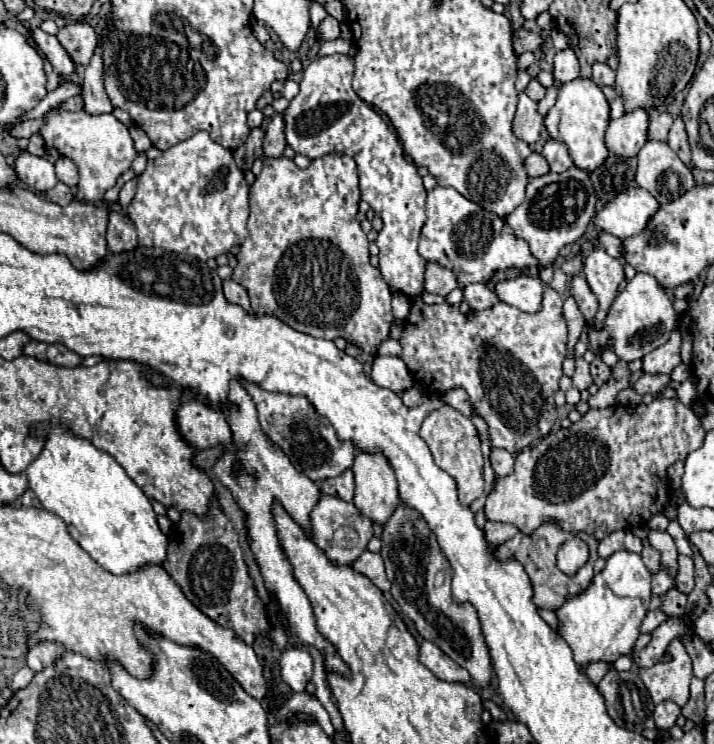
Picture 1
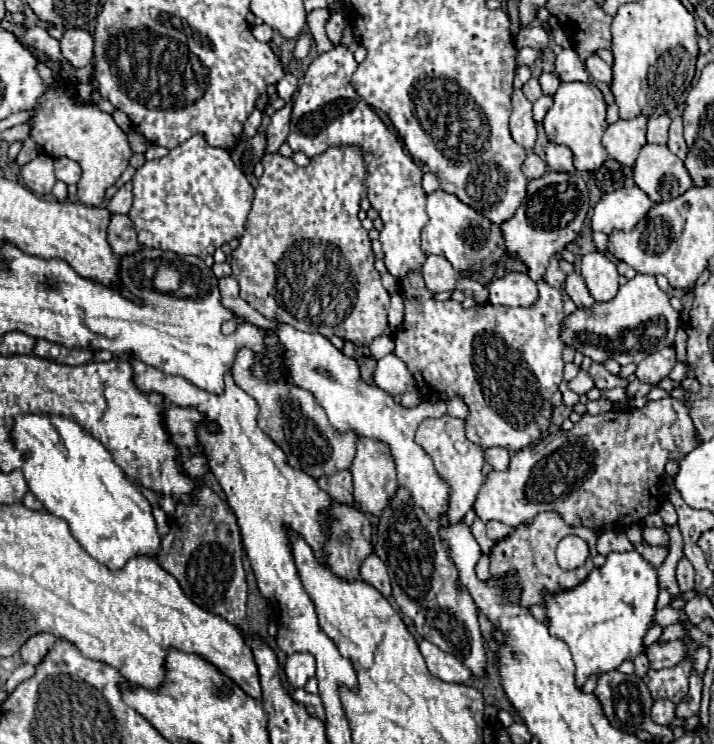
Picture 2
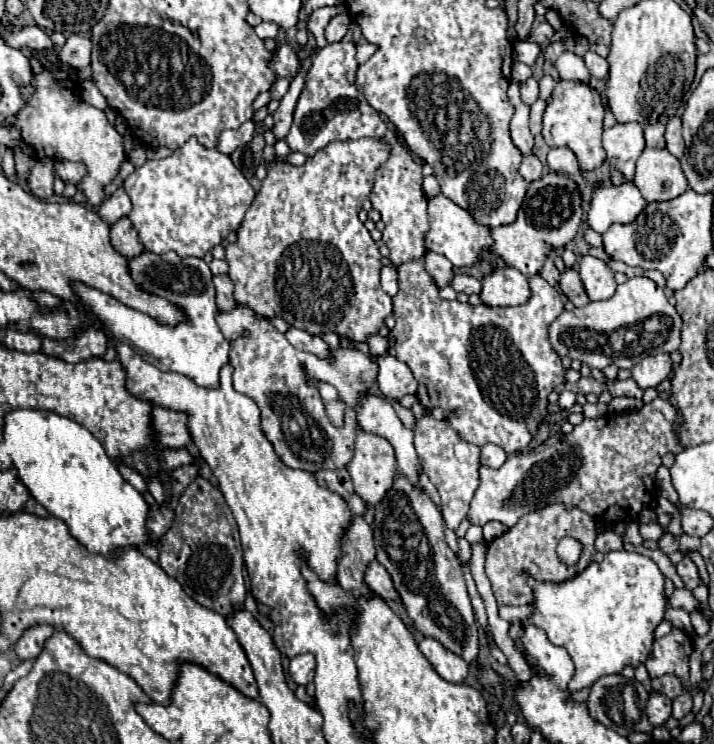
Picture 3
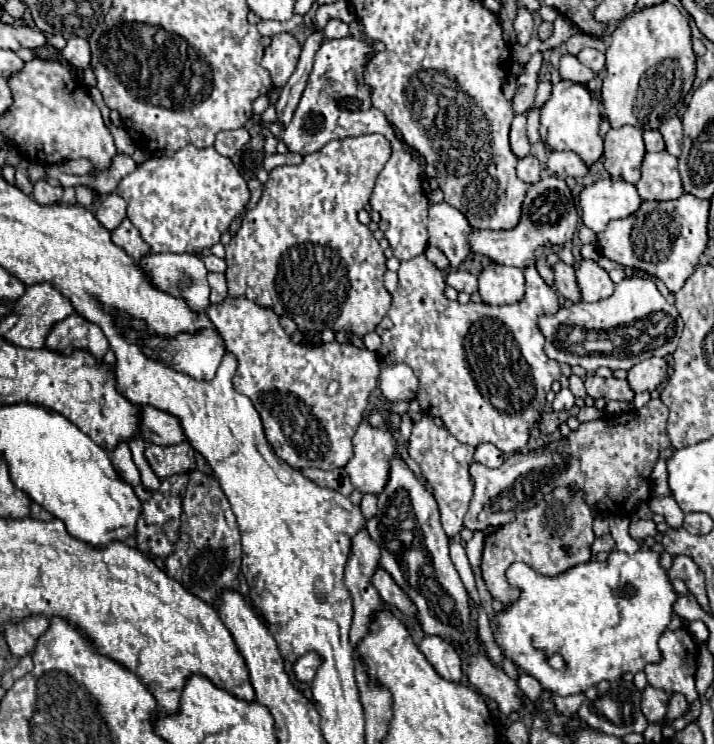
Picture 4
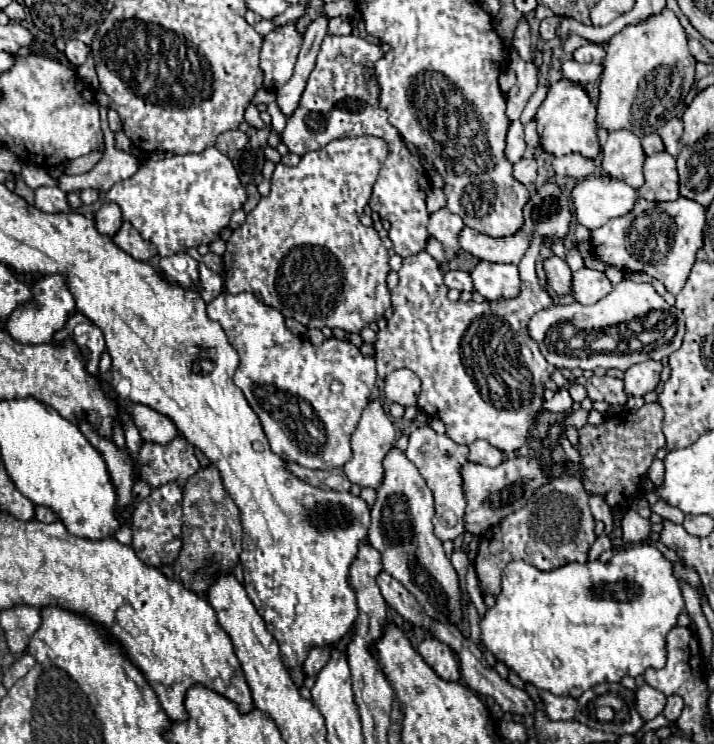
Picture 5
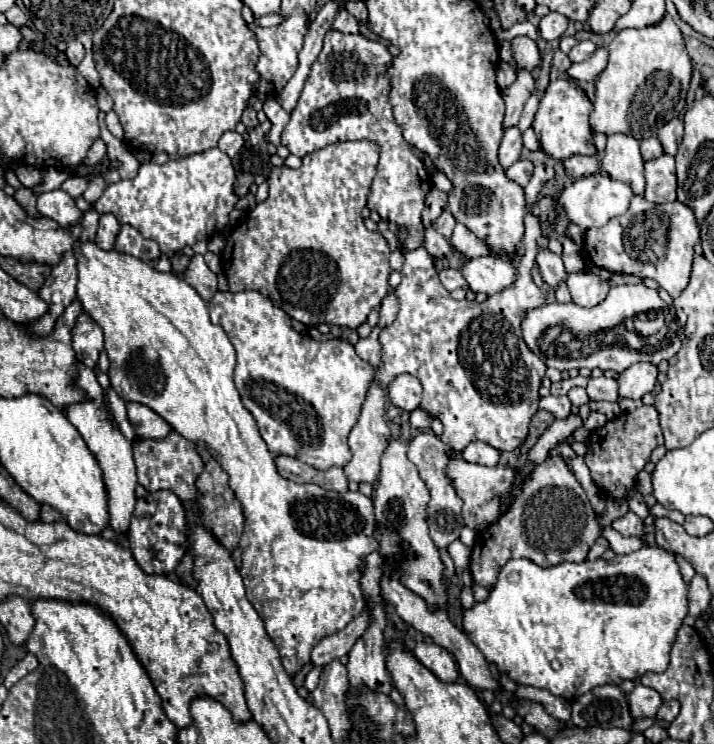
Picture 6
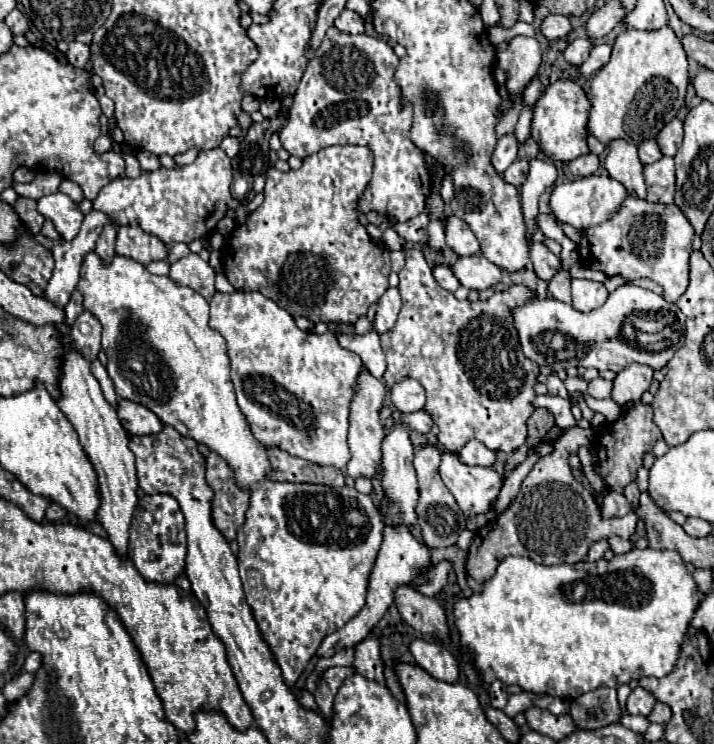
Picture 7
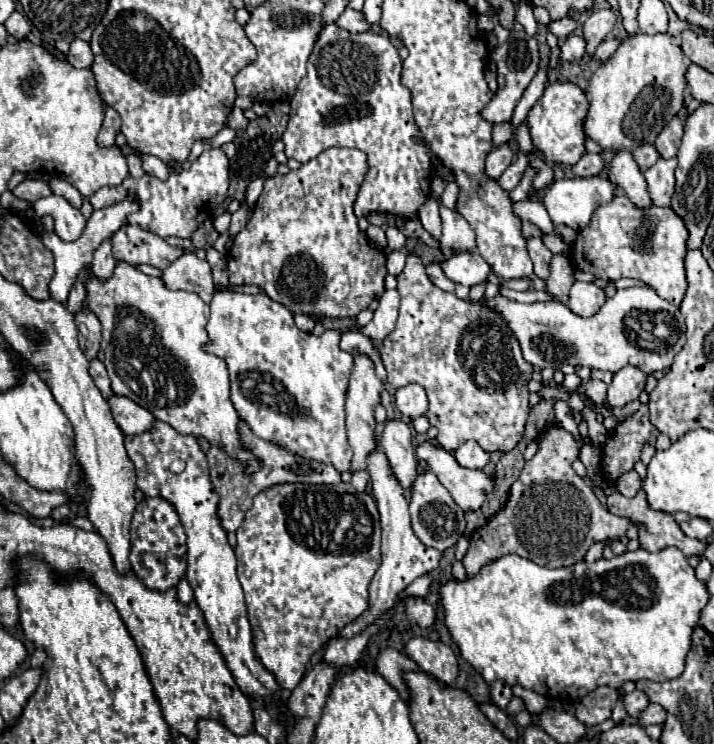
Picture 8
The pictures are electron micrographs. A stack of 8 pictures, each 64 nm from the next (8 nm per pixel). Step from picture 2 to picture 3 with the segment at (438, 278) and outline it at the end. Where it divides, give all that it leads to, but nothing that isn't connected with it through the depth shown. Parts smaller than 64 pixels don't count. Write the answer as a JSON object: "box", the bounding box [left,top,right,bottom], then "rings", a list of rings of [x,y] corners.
{"box":[426,252,454,288],"rings":[[[426,252],[426,270],[434,278],[434,282],[438,284],[438,288],[448,286],[450,280],[452,280],[452,276],[454,276],[450,260],[446,260],[446,256],[436,254],[436,252]]]}

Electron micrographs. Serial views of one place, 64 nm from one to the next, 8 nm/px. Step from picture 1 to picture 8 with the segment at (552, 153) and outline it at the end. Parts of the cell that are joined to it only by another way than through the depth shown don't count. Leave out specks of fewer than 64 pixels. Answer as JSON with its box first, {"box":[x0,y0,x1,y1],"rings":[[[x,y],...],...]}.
{"box":[574,154,606,176],"rings":[[[584,154],[574,166],[574,176],[606,176],[606,166],[600,154]]]}

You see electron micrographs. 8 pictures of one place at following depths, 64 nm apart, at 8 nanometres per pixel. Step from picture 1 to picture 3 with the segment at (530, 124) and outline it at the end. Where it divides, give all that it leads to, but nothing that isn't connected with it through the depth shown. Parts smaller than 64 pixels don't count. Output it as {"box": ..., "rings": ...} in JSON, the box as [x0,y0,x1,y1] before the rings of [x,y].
{"box":[508,82,534,156],"rings":[[[510,82],[510,86],[508,86],[508,100],[516,108],[516,112],[512,116],[512,122],[510,122],[510,136],[512,136],[514,146],[526,156],[528,152],[532,152],[532,146],[534,146],[534,138],[528,130],[528,110],[530,108],[526,104],[522,104],[516,82]]]}

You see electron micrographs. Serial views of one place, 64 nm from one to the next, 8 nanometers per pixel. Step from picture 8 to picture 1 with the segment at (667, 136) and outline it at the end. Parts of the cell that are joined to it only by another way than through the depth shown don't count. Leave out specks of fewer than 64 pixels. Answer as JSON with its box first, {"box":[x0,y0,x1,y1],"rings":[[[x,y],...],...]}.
{"box":[668,116,690,166],"rings":[[[680,116],[674,118],[674,124],[672,124],[670,134],[668,134],[668,146],[680,156],[680,160],[682,160],[684,164],[690,166],[690,146],[688,146],[684,122],[682,122]]]}

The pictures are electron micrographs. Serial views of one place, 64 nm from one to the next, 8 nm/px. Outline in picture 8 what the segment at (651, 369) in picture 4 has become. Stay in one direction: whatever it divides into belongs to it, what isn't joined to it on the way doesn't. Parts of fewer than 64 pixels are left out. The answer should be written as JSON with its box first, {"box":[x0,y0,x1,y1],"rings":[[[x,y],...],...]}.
{"box":[606,366,646,408],"rings":[[[626,366],[618,370],[608,386],[606,402],[612,408],[622,408],[624,404],[638,398],[638,394],[644,390],[644,382],[646,382],[646,374],[640,368]]]}

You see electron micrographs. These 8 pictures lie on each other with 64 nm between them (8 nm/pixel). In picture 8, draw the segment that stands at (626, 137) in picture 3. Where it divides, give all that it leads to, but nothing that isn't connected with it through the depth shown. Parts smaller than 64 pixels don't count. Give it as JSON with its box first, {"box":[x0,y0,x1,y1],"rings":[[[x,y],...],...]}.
{"box":[610,150,652,208],"rings":[[[620,150],[610,162],[610,178],[622,188],[636,208],[650,208],[652,200],[646,190],[646,180],[640,168],[636,166],[628,150]]]}

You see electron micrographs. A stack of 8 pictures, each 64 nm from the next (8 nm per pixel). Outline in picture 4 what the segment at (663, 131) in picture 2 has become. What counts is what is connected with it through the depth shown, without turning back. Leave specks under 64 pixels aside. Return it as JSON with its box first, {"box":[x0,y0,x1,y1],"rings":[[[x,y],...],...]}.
{"box":[644,130,664,152],"rings":[[[646,130],[644,132],[644,144],[646,144],[648,152],[660,152],[660,150],[664,150],[664,140],[662,140],[658,130]]]}

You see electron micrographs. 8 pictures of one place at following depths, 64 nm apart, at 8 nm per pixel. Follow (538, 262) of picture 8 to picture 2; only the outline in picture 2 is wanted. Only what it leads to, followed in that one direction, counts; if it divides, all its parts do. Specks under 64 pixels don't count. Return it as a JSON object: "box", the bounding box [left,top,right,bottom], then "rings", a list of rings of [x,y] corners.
{"box":[564,272,594,308],"rings":[[[572,272],[566,276],[564,290],[574,300],[574,304],[578,308],[590,308],[594,304],[594,298],[590,296],[590,292],[588,292],[588,288],[586,288],[586,284],[578,272]]]}

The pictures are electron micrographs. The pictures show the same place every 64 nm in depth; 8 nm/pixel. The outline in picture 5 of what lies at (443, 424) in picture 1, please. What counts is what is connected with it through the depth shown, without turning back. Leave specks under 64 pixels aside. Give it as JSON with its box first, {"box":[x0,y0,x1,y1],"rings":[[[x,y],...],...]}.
{"box":[406,424,468,542],"rings":[[[428,424],[416,428],[408,440],[406,456],[410,462],[416,464],[416,468],[420,470],[422,478],[426,480],[428,488],[434,494],[434,534],[442,542],[454,540],[456,536],[460,536],[464,532],[466,498],[462,492],[460,468],[466,462],[466,454],[468,454],[468,446],[454,444],[446,434],[436,434]]]}

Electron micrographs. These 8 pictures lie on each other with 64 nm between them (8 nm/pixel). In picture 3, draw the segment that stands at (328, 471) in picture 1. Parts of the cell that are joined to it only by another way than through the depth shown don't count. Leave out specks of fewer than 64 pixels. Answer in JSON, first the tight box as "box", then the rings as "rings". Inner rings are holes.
{"box":[216,304,376,472],"rings":[[[236,304],[230,312],[218,312],[216,324],[226,340],[230,340],[234,388],[258,404],[262,412],[262,432],[272,442],[280,460],[290,468],[306,472],[344,468],[354,456],[359,397],[376,382],[376,358],[356,348],[332,348],[334,364],[330,364],[330,360],[318,360],[318,356],[310,356],[310,352],[298,352],[268,318],[258,316],[244,304]],[[306,376],[337,387],[339,398],[346,403],[342,428],[330,424],[326,408],[322,408],[322,396],[318,396],[318,388],[306,384]]]}

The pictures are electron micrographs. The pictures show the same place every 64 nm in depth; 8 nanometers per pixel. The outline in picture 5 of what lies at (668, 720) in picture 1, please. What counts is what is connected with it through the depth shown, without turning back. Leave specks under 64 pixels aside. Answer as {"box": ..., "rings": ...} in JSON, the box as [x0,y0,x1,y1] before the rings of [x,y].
{"box":[636,684,666,722],"rings":[[[644,684],[644,686],[636,688],[636,704],[638,704],[638,714],[642,716],[642,720],[648,722],[664,710],[666,696],[662,692],[658,692],[656,688]]]}

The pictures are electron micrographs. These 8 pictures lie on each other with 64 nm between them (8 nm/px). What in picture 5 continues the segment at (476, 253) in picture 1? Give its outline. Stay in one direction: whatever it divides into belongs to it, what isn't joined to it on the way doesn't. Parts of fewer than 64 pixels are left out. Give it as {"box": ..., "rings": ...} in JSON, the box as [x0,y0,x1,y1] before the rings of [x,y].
{"box":[428,208,464,260],"rings":[[[440,208],[436,214],[430,216],[430,222],[428,222],[430,236],[438,238],[446,246],[446,252],[448,252],[450,260],[460,250],[460,246],[458,246],[458,232],[462,228],[464,228],[462,218],[456,216],[456,214],[452,214],[448,208]]]}

